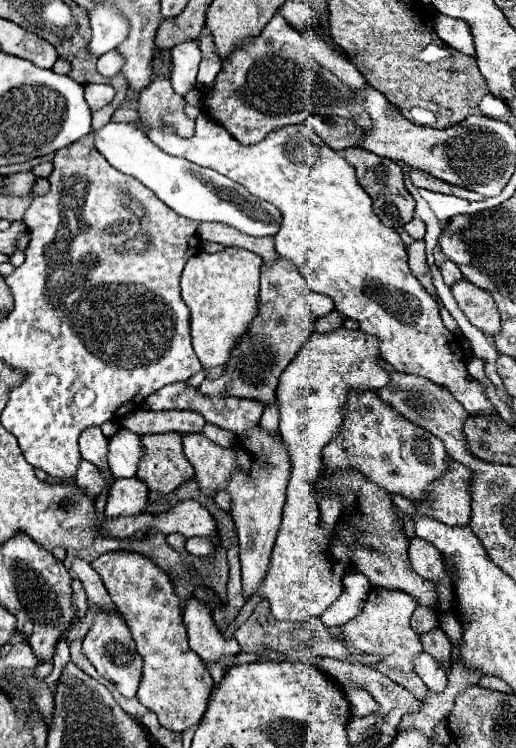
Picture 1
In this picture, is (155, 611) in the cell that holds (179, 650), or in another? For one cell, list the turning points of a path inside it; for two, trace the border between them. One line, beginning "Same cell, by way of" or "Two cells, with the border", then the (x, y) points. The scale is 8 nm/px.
Same cell, by way of (162, 646), (148, 619)

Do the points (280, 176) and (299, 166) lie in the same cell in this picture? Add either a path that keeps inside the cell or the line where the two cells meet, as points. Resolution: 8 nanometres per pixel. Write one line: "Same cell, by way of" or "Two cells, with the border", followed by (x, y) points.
Same cell, by way of (278, 178), (295, 187)

